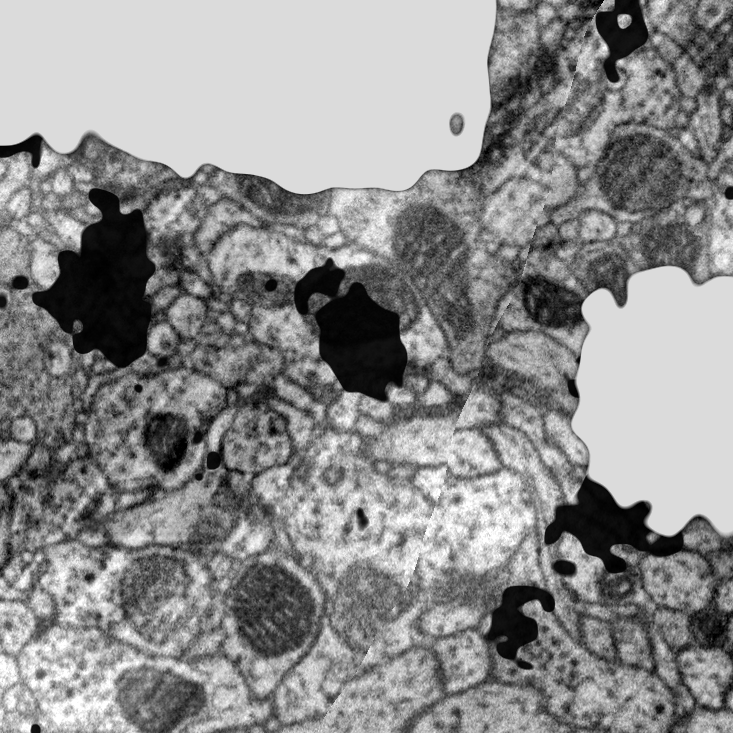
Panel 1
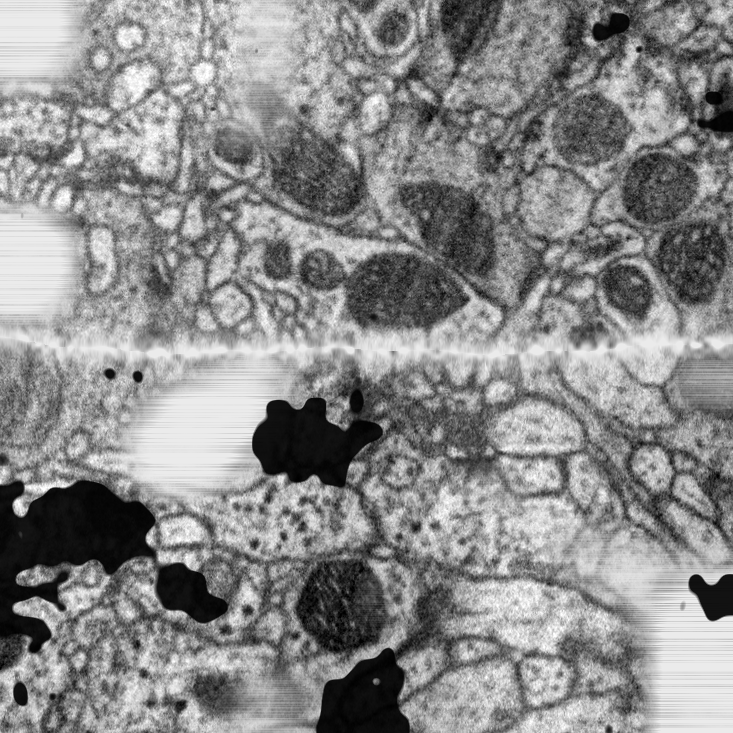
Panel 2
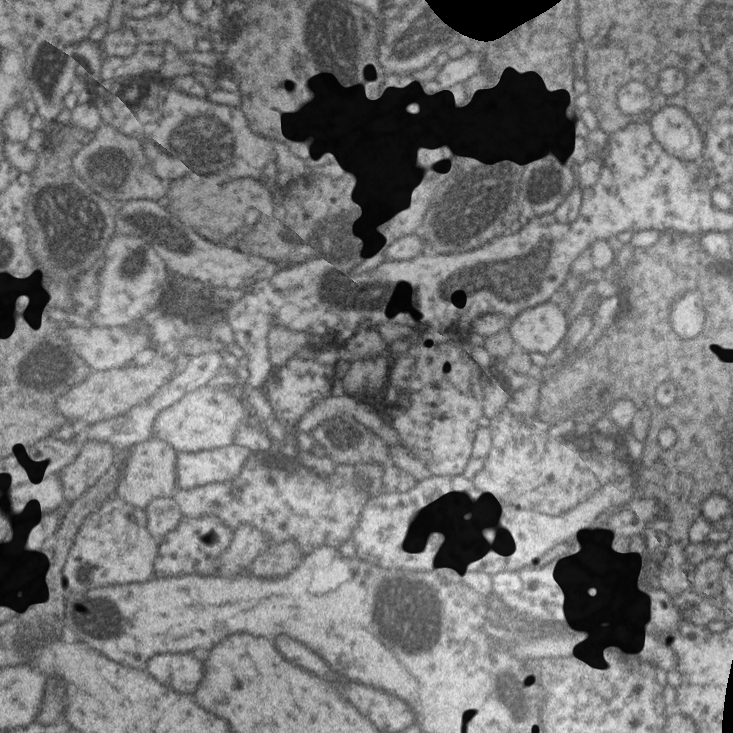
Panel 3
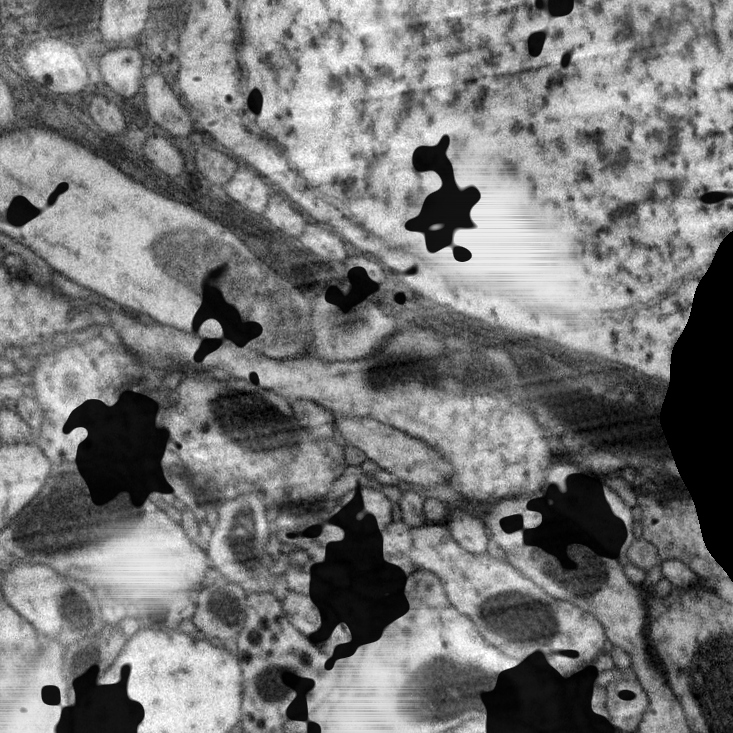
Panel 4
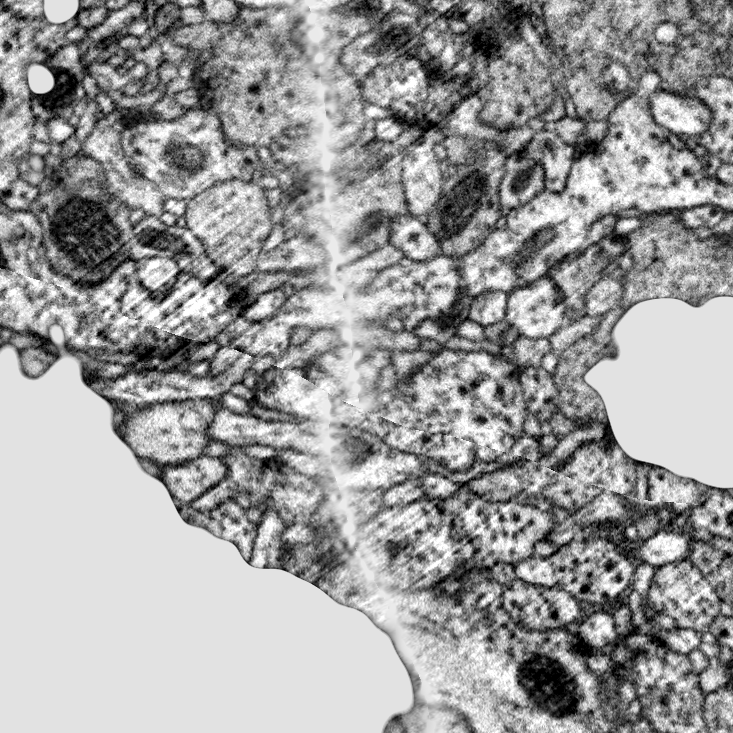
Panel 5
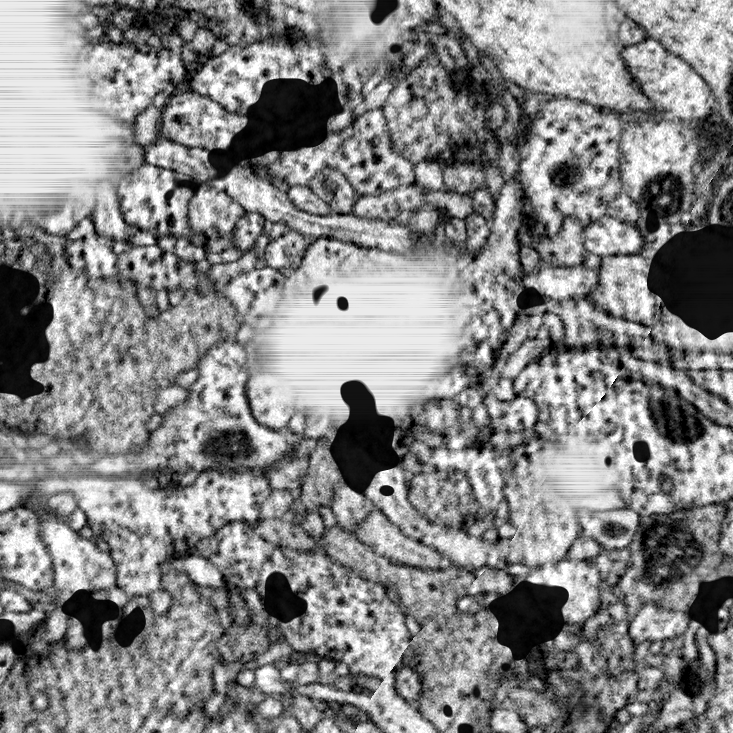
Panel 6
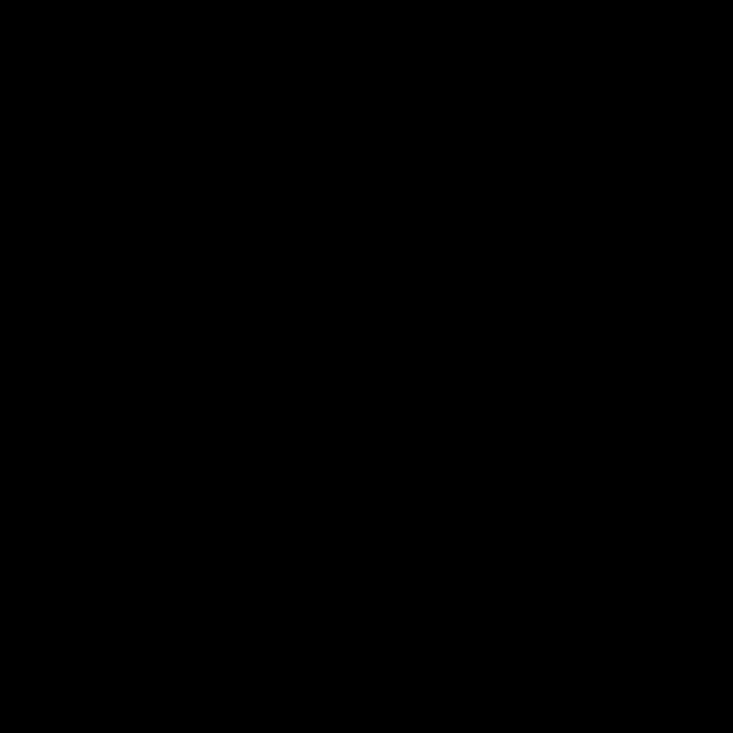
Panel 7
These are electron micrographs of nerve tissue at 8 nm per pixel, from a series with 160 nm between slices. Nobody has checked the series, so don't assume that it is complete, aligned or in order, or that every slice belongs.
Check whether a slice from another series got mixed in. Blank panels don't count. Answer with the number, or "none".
4

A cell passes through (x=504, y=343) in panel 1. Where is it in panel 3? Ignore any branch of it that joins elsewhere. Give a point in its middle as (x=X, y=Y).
(x=102, y=396)

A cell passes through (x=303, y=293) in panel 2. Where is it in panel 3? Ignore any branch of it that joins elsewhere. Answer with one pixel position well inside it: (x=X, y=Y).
(x=433, y=300)

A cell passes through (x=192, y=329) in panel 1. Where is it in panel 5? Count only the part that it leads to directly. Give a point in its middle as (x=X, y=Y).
(x=536, y=311)

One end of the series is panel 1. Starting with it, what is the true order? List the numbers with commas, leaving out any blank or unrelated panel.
1, 2, 3, 5, 6

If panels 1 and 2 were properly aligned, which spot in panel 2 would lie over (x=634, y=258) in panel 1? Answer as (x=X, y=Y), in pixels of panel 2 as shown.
(x=659, y=275)

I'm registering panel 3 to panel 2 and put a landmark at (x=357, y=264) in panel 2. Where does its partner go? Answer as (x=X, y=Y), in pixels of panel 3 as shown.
(x=423, y=289)

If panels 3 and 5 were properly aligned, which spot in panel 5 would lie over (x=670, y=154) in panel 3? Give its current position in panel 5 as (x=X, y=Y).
(x=657, y=130)

